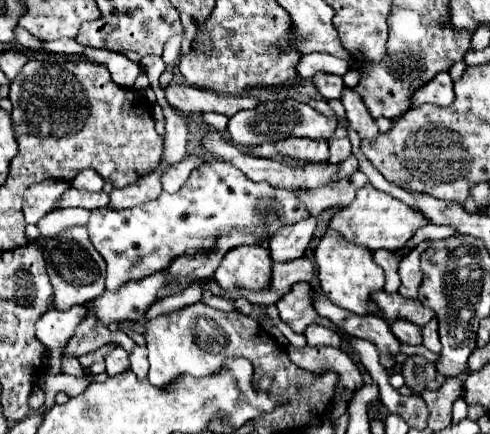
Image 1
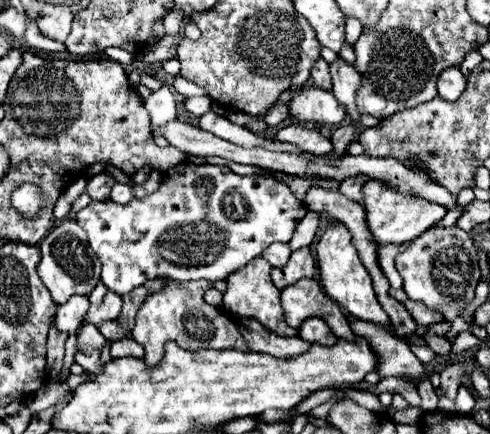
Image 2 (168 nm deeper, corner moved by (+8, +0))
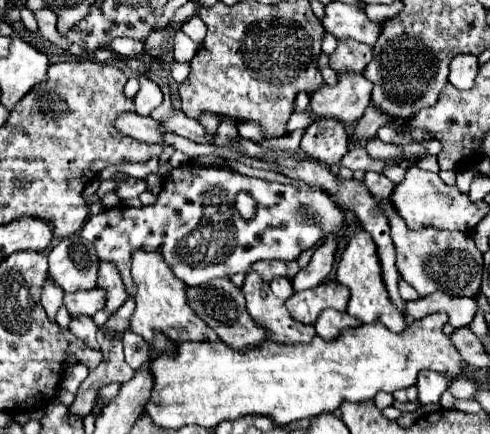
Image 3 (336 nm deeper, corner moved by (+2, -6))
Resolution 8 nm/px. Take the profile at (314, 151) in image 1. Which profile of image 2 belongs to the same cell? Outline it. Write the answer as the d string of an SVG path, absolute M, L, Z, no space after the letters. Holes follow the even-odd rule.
M288 125L280 130L282 142L294 143L298 145L302 151L310 151L316 155L326 155L332 151L332 141L328 137L324 137L318 129L308 129L304 125ZM285 134L288 140L285 140Z

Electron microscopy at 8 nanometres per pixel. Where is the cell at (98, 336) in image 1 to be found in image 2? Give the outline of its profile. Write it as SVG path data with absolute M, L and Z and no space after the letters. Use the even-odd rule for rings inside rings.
M102 281L94 287L90 293L90 311L84 321L90 321L100 327L104 319L116 319L118 317L118 307L122 307L120 295L112 293Z

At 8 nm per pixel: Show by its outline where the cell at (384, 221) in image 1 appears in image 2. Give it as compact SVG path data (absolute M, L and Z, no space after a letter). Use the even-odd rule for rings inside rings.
M368 181L364 183L364 207L366 207L366 221L368 227L374 235L374 239L382 243L408 243L420 237L426 229L436 225L448 211L444 205L436 205L432 201L426 201L422 197L412 197L412 195L402 195L396 189L388 189L382 181Z

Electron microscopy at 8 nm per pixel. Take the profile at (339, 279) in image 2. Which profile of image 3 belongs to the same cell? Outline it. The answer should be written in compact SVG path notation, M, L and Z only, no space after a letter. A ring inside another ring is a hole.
M360 231L356 237L352 237L350 243L346 245L346 249L342 251L338 269L336 269L336 281L342 283L344 287L348 287L348 291L350 291L350 307L348 307L350 311L348 313L352 317L356 317L362 323L382 323L394 333L400 333L402 329L406 329L404 315L388 299L386 287L382 283L382 275L378 269L376 247L374 247L374 241L370 239L370 235L366 235L366 231Z

